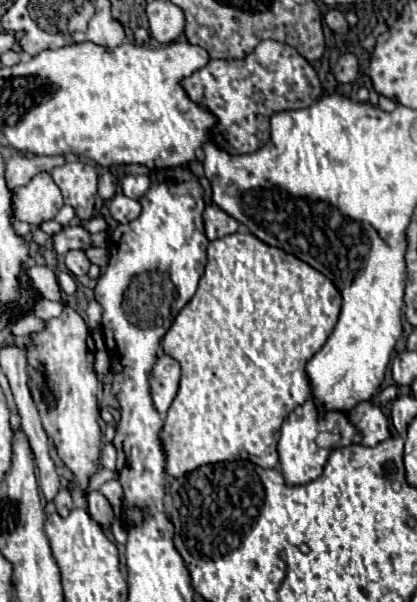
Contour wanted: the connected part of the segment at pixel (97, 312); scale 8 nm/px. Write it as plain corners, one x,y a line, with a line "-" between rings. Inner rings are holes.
92,299
88,305
88,327
92,333
98,331
98,327
100,327
100,315
102,315
102,307

